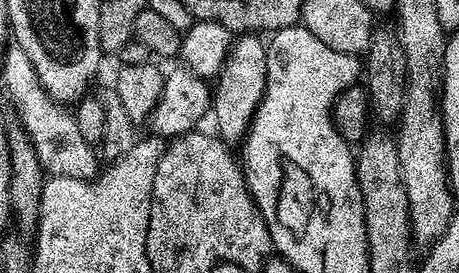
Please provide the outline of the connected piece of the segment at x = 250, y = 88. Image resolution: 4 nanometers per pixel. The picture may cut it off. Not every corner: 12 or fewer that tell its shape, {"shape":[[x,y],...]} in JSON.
{"shape":[[256,34],[232,44],[214,80],[219,139],[243,141],[268,77]]}

